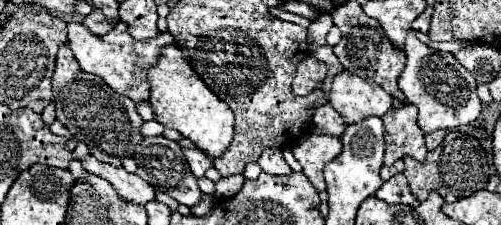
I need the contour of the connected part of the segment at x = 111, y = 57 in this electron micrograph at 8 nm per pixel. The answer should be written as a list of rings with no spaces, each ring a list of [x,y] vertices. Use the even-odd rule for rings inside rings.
[[[70,23],[68,25],[68,45],[74,53],[74,59],[78,61],[80,69],[92,75],[98,75],[102,81],[106,81],[108,87],[112,87],[118,95],[130,97],[134,103],[148,101],[150,97],[150,83],[148,83],[148,69],[154,67],[154,63],[160,57],[160,49],[174,43],[172,33],[158,33],[154,39],[136,41],[130,37],[126,25],[118,23],[106,37],[94,37],[82,23]]]

